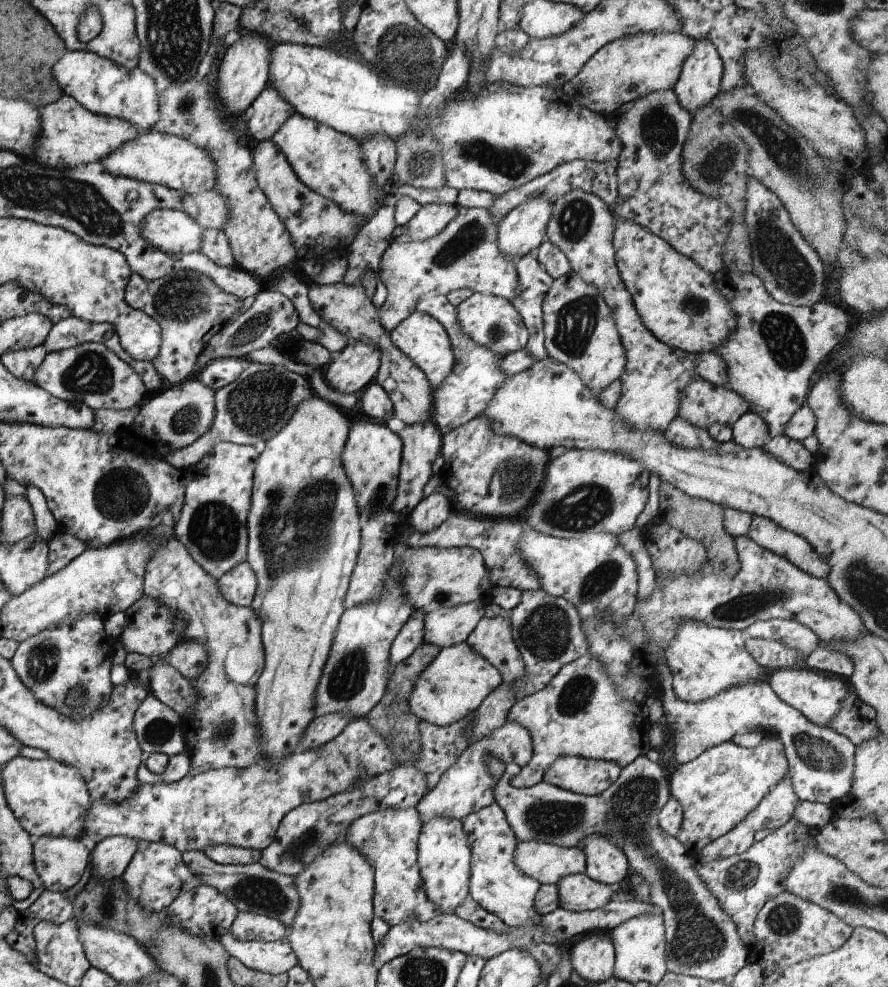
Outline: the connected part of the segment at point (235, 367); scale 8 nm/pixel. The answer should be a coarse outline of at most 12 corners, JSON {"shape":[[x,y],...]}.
{"shape":[[221,358],[197,377],[213,391],[234,382],[246,361]]}

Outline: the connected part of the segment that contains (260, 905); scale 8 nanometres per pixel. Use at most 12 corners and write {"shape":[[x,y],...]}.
{"shape":[[203,850],[184,864],[235,902],[287,929],[300,906],[295,877],[260,863],[215,863]]}

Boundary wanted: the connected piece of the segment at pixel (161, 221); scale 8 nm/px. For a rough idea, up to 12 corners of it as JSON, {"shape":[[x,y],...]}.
{"shape":[[151,210],[140,230],[174,259],[200,250],[203,230],[184,210]]}

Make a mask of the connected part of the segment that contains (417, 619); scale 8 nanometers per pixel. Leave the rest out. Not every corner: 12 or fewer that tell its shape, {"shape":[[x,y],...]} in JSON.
{"shape":[[414,609],[392,641],[395,667],[424,642],[425,612]]}

